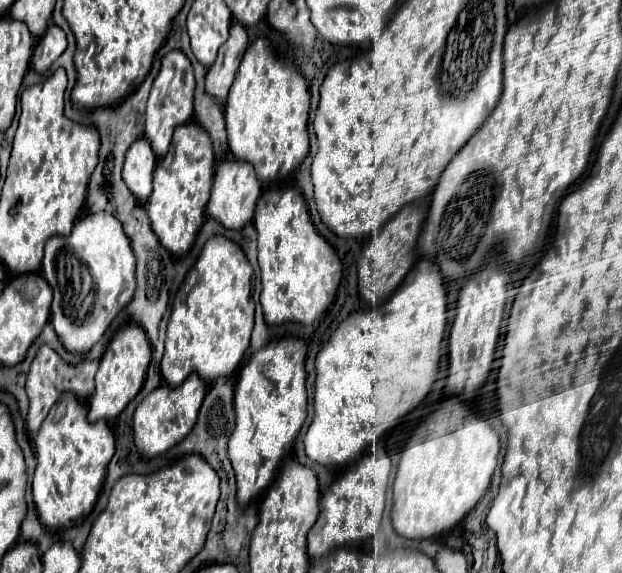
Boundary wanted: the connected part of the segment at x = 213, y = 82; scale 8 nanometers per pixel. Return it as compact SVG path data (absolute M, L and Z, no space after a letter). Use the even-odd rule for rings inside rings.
M234 21L232 23L232 33L228 41L224 43L224 49L220 49L214 65L208 69L206 75L206 93L216 97L218 101L226 101L226 95L232 87L232 81L236 77L236 69L240 67L240 61L246 53L248 47L248 37L244 27Z

